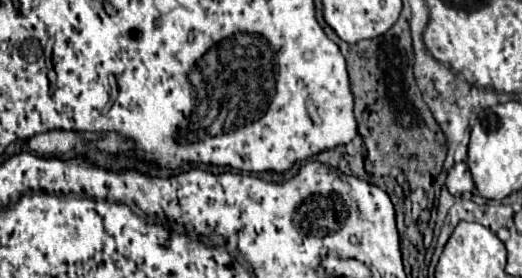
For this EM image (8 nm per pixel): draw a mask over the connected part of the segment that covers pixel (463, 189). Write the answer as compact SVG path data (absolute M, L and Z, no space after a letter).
M465 162L455 164L449 170L449 174L447 174L447 190L451 194L467 194L467 192L473 192L475 190L471 172L469 172L469 168L467 168Z

